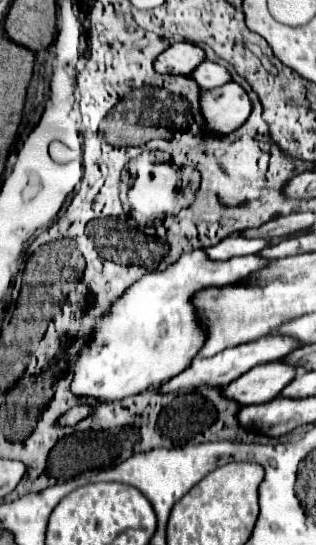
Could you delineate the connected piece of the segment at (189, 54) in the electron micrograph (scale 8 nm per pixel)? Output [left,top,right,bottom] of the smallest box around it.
[154,43,206,75]

